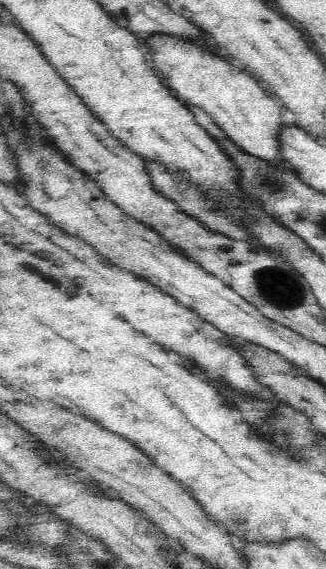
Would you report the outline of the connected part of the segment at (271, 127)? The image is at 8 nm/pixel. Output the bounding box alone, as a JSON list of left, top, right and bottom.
[143,33,291,170]

